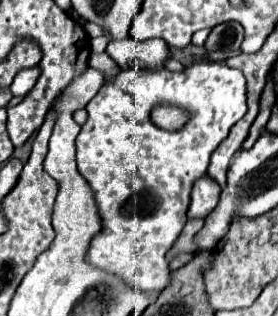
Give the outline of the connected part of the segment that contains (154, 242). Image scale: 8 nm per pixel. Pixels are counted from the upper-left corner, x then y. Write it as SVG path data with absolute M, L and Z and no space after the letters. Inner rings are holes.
M223 61L193 63L183 71L145 71L129 67L113 77L111 83L105 83L85 109L89 119L77 137L77 167L95 189L97 207L103 217L103 229L93 237L89 247L89 263L123 277L141 291L163 291L171 281L171 269L165 255L187 223L191 187L195 179L205 175L211 153L229 135L229 129L247 113L245 77L239 69L227 67ZM157 103L175 103L187 107L195 115L181 131L169 133L157 129L149 119L149 113Z

